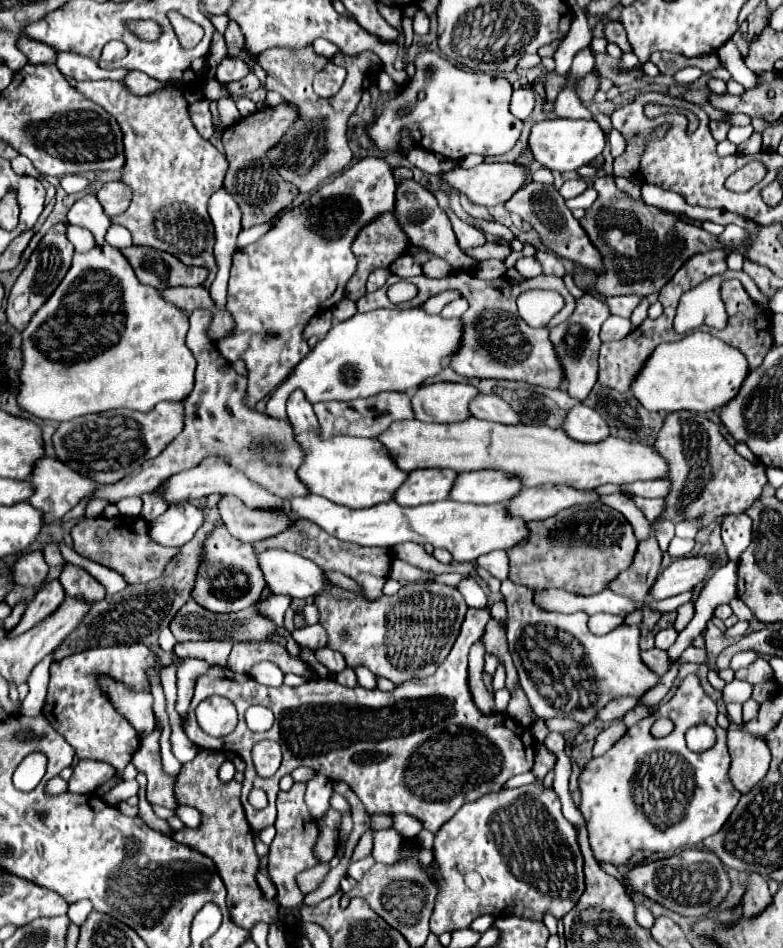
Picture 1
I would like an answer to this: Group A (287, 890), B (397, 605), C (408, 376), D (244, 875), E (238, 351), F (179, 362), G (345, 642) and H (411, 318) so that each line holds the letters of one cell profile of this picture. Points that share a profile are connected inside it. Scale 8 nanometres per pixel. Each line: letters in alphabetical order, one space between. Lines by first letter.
A
B G
C H
D
E
F

